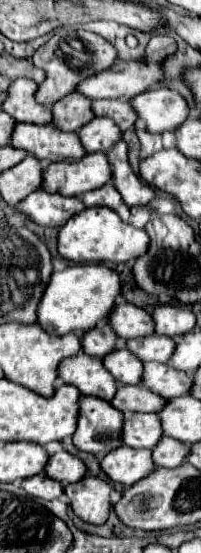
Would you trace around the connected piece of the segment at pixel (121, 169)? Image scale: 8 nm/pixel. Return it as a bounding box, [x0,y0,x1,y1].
[107,141,155,205]

